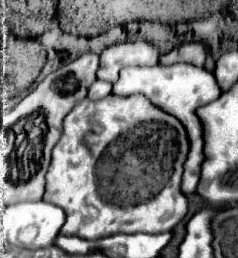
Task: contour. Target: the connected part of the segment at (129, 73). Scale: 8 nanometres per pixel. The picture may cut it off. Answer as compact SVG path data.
M189 63L153 65L153 67L125 67L125 69L121 69L119 81L113 85L113 93L119 95L119 97L141 93L141 95L149 97L149 101L153 105L171 113L173 117L177 117L185 125L185 129L189 133L191 149L189 149L189 157L185 161L185 173L183 173L181 189L183 189L185 195L197 193L197 185L199 185L199 179L201 179L201 161L205 159L205 155L203 155L203 143L205 141L203 141L203 125L201 125L195 111L197 111L197 107L207 105L221 95L221 89L219 89L213 73L209 73L203 67L189 65Z

